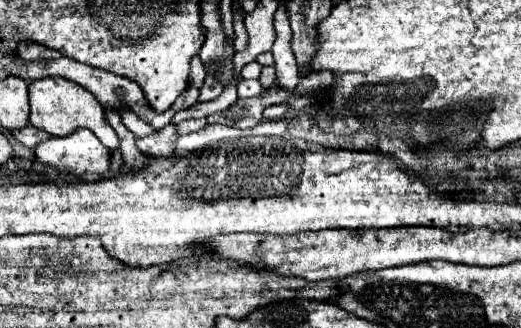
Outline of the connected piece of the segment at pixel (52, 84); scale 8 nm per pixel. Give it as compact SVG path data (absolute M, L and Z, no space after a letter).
M65 78L33 80L33 82L29 82L29 104L31 104L29 122L35 128L45 130L51 136L61 136L61 138L67 134L73 134L79 128L87 128L107 146L107 150L111 154L119 150L119 136L107 122L103 106L99 106L97 98L91 92L83 90L83 86L79 86L71 80L65 80Z

